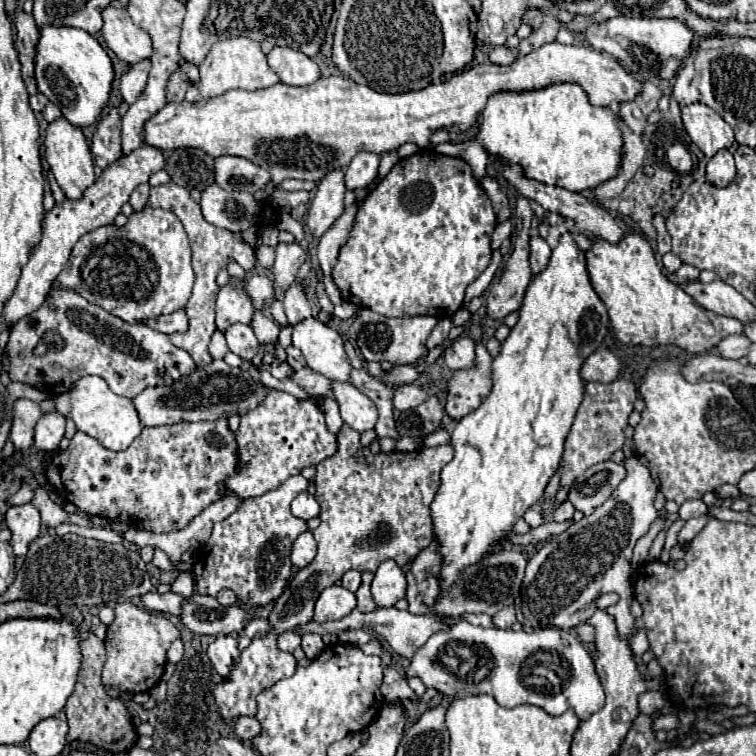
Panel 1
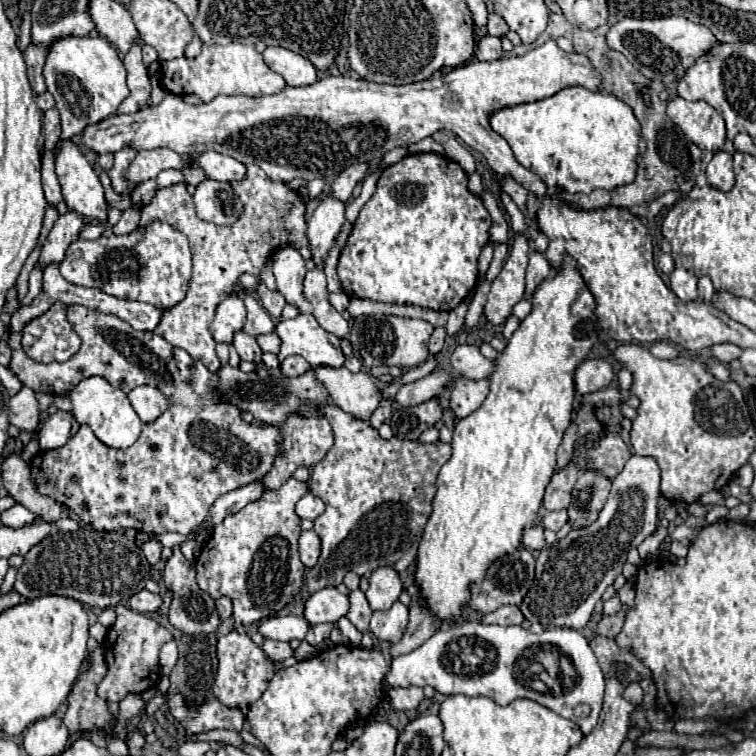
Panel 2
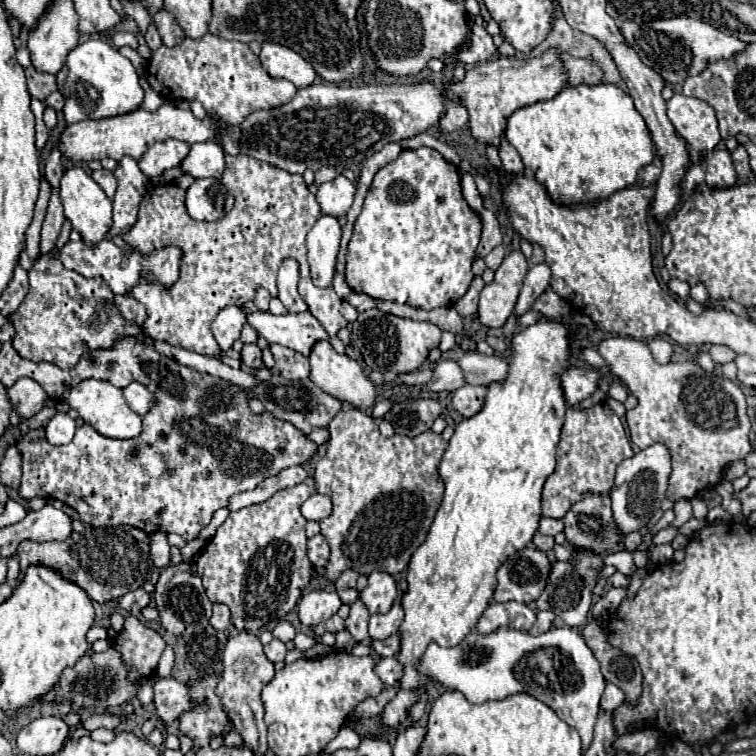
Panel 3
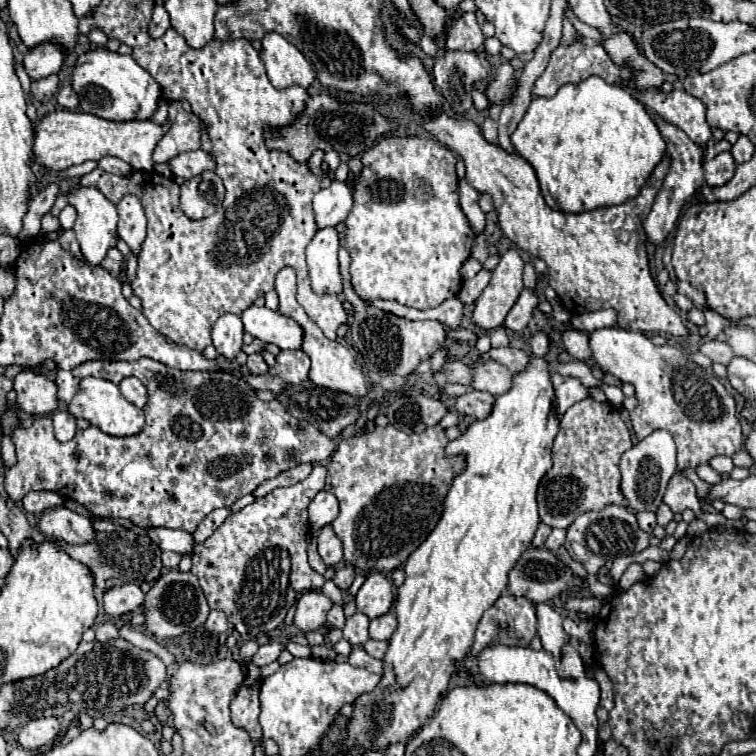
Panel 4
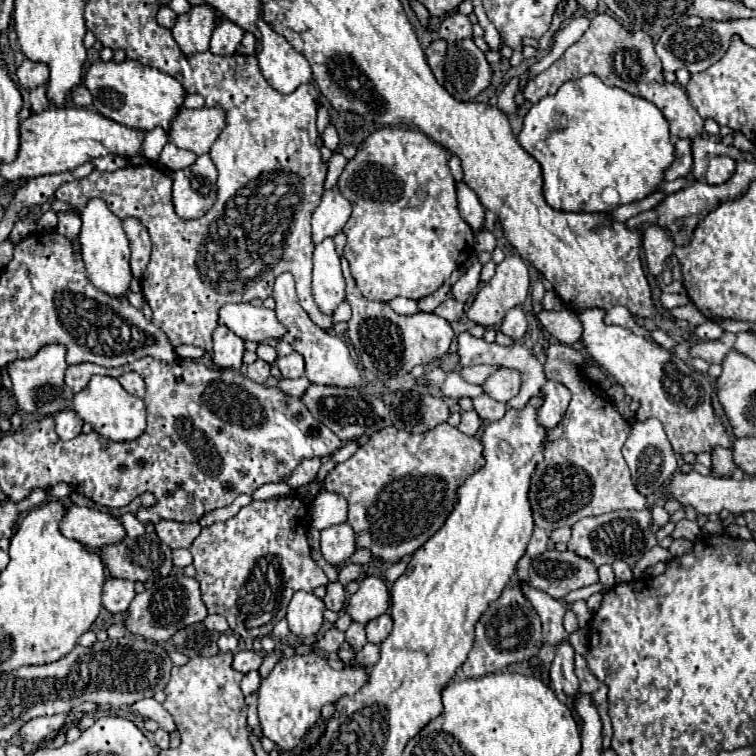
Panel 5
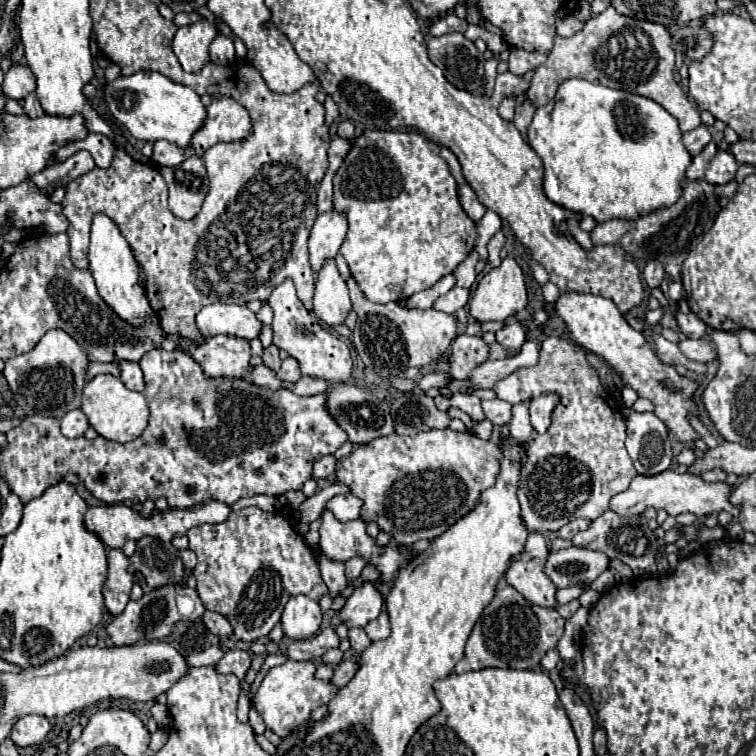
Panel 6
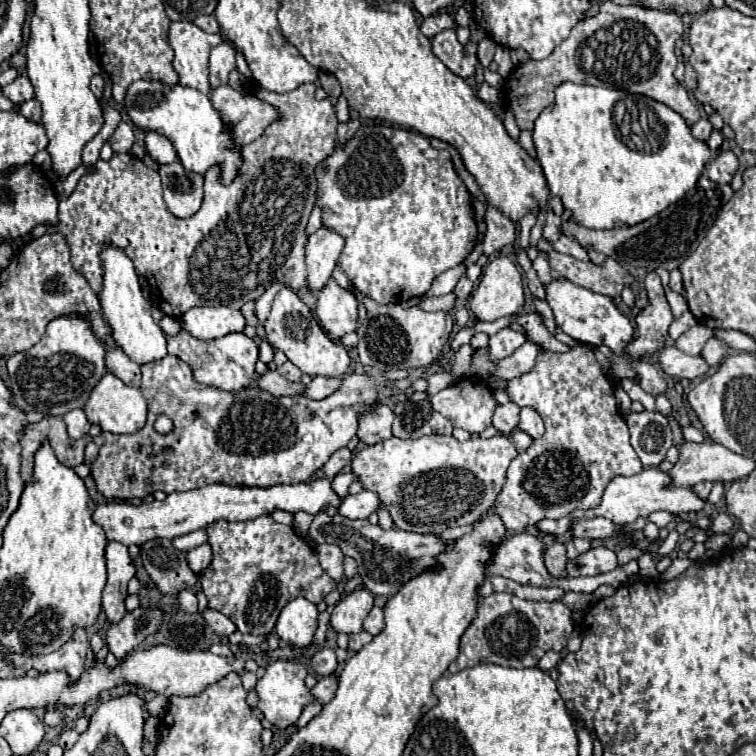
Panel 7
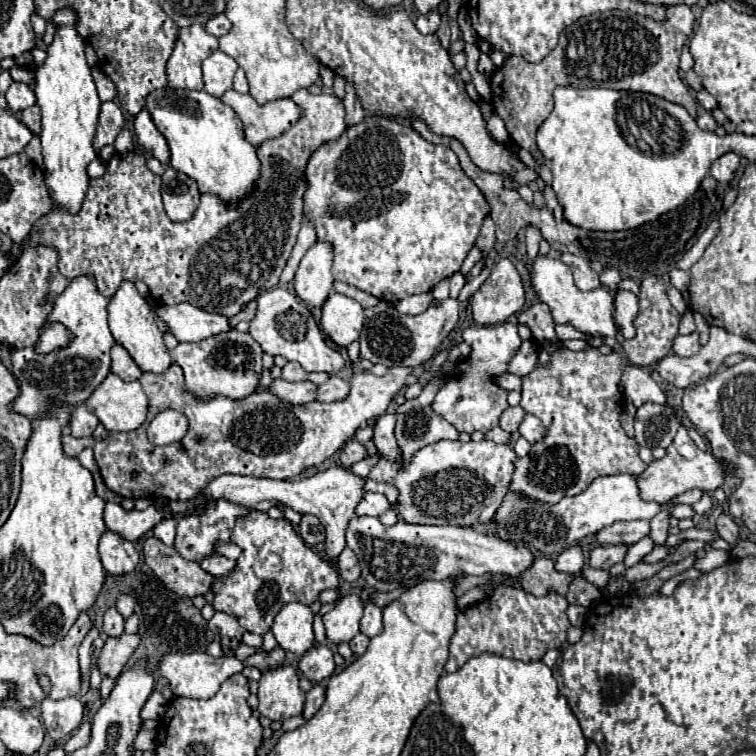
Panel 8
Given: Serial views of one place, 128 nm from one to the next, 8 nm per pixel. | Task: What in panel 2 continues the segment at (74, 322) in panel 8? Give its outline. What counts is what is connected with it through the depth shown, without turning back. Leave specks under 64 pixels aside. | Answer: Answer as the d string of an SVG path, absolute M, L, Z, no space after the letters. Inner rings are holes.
M22 386L22 390L10 398L10 424L18 426L20 430L28 430L32 434L38 426L38 420L40 410L36 392L32 388Z

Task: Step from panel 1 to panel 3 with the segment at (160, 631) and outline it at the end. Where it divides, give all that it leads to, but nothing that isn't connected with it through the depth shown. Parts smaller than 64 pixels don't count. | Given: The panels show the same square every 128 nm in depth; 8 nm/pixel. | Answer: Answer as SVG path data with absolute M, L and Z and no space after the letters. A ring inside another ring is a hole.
M126 616L124 632L114 638L114 648L122 654L130 668L130 678L152 676L156 672L158 660L166 648L164 638L148 628L134 616Z

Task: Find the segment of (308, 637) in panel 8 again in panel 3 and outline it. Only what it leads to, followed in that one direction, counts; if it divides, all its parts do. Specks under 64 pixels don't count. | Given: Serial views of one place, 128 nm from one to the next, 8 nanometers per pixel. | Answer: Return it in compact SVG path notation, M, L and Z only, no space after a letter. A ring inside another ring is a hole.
M312 590L306 592L298 602L298 618L304 626L312 628L336 614L340 606L342 600L334 590Z

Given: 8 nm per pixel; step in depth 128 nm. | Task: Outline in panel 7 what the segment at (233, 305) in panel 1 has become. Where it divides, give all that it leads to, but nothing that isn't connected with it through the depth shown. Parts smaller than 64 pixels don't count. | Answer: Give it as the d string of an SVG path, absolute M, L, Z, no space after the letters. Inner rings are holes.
M182 330L176 338L168 338L168 354L190 364L194 380L204 386L216 386L226 392L238 392L242 388L248 388L256 378L254 364L258 360L258 344L242 332L234 332L216 340L198 340Z

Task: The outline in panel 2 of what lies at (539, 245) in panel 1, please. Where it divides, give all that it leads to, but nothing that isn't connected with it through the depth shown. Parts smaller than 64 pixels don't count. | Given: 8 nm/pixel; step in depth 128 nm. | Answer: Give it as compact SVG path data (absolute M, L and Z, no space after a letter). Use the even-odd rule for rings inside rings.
M532 250L528 270L526 270L526 292L524 292L526 298L530 298L534 294L534 290L538 288L538 284L542 280L546 280L550 274L552 274L552 268L550 268L548 260L544 258L544 254Z

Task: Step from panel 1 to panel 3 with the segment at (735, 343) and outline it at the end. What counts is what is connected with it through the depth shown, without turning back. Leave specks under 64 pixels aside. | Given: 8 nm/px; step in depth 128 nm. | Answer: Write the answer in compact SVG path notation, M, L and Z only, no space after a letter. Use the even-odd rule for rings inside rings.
M710 346L708 352L716 364L726 364L726 362L732 362L736 358L736 352L730 350L728 346Z

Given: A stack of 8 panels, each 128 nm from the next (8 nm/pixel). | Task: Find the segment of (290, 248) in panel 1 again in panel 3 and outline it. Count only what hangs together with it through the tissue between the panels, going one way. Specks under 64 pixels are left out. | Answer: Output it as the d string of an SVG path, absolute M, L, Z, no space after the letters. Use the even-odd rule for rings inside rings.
M286 258L278 270L278 298L290 314L308 310L306 302L302 300L302 296L296 290L298 274L300 274L300 266L294 258Z

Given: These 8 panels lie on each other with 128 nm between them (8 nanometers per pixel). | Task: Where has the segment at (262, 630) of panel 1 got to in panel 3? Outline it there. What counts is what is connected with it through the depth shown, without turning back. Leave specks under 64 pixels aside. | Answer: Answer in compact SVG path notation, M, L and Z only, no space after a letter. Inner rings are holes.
M398 602L390 608L390 612L374 614L370 618L370 638L384 640L384 638L396 634L400 624L402 624L402 618L404 618L404 612L402 612L402 606ZM280 620L280 622L276 624L276 628L272 630L272 634L274 634L274 638L278 638L278 640L282 640L282 642L290 642L290 640L294 640L296 630L292 628L292 624L290 624L290 622Z

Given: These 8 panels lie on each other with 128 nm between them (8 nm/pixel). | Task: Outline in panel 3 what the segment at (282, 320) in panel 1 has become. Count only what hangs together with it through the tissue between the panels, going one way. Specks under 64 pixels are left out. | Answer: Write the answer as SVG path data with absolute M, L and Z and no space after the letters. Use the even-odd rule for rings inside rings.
M226 156L226 172L222 174L222 182L226 188L230 188L234 196L234 208L218 222L196 222L188 216L185 206L186 191L177 184L148 184L148 190L144 194L138 222L130 232L126 232L122 238L136 250L142 252L142 256L148 256L150 252L164 248L164 246L178 246L182 250L180 260L180 278L172 284L170 290L162 290L162 284L140 280L126 296L136 298L146 306L146 320L144 330L156 340L166 340L174 346L182 346L186 350L218 358L220 346L216 344L210 324L218 316L218 312L226 306L244 306L256 296L256 288L266 288L272 296L276 296L276 272L284 258L294 258L300 264L300 284L298 292L302 300L308 304L308 312L324 326L324 330L330 336L330 344L344 354L346 346L338 340L338 330L348 326L346 318L340 314L342 300L336 296L332 288L318 288L310 280L308 262L306 262L306 234L316 224L320 216L320 206L314 198L314 194L304 184L302 176L294 176L290 172L282 172L282 168L270 168L270 164L262 164L260 160L254 160L250 156Z

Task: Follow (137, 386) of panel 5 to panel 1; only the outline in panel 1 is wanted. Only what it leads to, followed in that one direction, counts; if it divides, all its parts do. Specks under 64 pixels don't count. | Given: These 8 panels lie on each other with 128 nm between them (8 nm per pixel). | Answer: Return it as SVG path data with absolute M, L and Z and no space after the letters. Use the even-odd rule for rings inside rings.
M214 360L206 368L198 368L196 372L180 378L172 386L154 386L142 390L132 402L144 426L162 426L176 424L182 420L218 420L230 418L234 414L246 414L256 408L266 398L268 388L254 382L248 372L240 368L230 368L224 360ZM304 366L300 374L294 374L294 382L300 384L300 388L304 388L308 394L314 394L314 396L326 396L330 390L330 380L326 380L326 376L314 372L308 366Z

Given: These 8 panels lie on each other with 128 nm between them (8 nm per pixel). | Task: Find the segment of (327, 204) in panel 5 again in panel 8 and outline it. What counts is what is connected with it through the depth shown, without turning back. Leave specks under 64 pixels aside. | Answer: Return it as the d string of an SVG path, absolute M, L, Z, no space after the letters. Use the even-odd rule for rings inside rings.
M316 242L300 260L294 276L294 290L304 304L322 308L332 292L332 286L332 246Z

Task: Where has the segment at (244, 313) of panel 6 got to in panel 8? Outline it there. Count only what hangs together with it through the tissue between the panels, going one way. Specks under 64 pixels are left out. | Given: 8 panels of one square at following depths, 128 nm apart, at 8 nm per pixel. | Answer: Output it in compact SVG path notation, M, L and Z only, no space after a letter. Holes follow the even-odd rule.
M186 302L174 306L156 306L154 312L162 322L166 322L168 332L174 334L178 342L200 342L204 338L230 330L226 316L204 312Z

